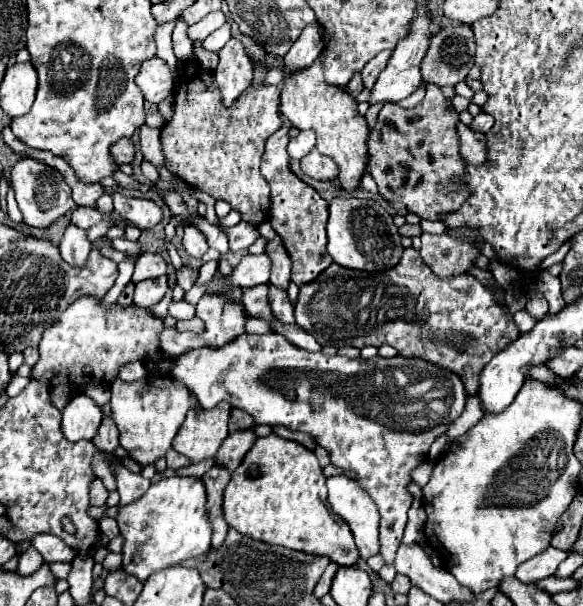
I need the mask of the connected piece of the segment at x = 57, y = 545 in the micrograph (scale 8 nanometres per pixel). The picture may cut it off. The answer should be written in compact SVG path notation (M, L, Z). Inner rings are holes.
M36 535L32 539L32 545L40 551L40 555L44 557L44 561L52 563L52 561L72 561L74 559L74 551L60 539L54 535Z

